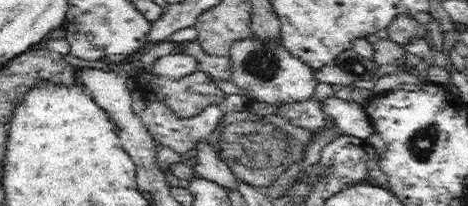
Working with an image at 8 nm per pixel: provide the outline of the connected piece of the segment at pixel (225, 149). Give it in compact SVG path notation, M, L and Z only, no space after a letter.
M250 110L225 111L223 118L214 129L214 133L217 133L218 145L211 146L217 150L218 158L232 170L233 175L248 185L266 188L272 185L290 165L294 165L303 159L306 147L317 136L317 132L298 126L298 124L286 120L278 113L264 116Z

